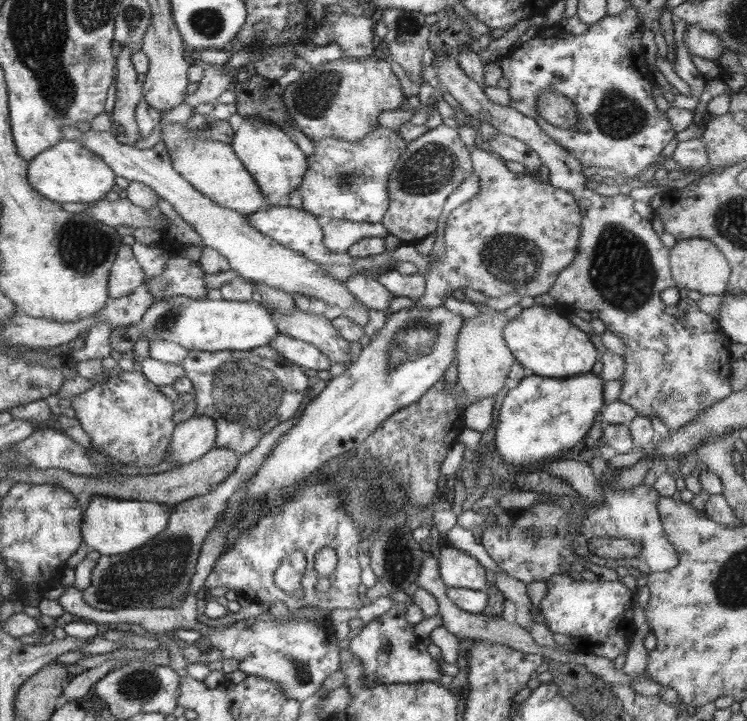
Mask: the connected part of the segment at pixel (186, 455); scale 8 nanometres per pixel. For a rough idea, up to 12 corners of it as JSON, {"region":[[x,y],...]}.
{"region":[[211,416],[175,423],[166,462],[188,464],[215,447]]}

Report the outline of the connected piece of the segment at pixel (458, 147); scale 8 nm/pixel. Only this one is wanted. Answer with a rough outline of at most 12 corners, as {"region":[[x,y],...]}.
{"region":[[442,123],[408,142],[381,224],[402,243],[436,233],[470,150]]}

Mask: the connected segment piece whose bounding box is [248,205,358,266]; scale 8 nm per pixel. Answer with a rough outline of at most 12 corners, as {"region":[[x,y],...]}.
{"region":[[288,205],[248,215],[254,229],[320,266],[358,258],[324,245],[319,217]]}

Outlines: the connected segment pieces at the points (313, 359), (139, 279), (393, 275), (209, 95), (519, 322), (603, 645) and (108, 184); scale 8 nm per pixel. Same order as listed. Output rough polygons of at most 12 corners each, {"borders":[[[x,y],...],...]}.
{"borders":[[[279,333],[270,347],[301,368],[328,371],[318,347]],[[130,245],[112,268],[112,297],[131,295],[148,278]],[[396,269],[376,280],[394,297],[417,302],[425,292],[419,272],[406,276]],[[205,66],[199,86],[188,96],[193,109],[214,103],[228,88],[236,70]],[[534,304],[504,327],[537,376],[590,373],[598,350],[554,307]],[[546,581],[553,632],[616,660],[628,650],[634,591],[622,581]],[[80,142],[35,156],[30,183],[48,200],[95,203],[114,170]]]}

